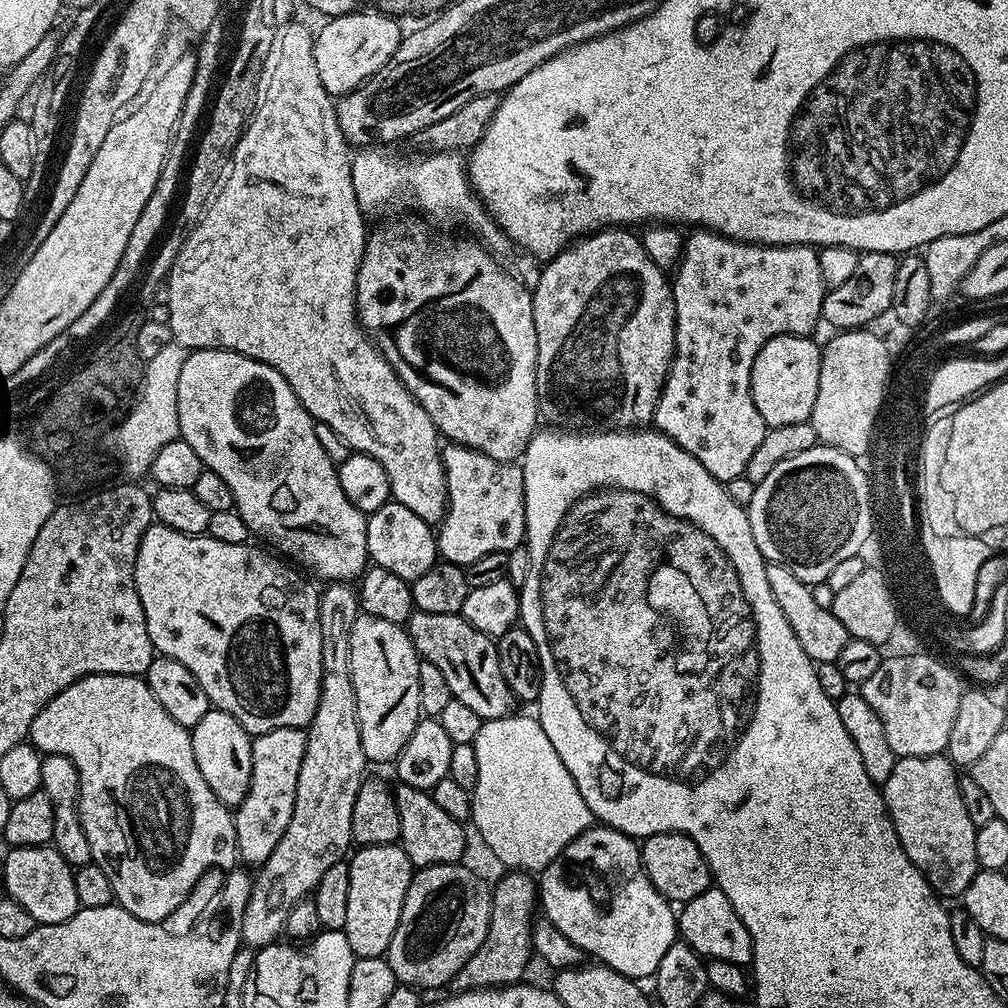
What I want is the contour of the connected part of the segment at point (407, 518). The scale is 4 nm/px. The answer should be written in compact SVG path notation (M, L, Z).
M389 502L368 516L368 554L375 567L390 570L390 574L398 574L398 578L411 582L422 578L426 570L437 564L436 532L414 510Z

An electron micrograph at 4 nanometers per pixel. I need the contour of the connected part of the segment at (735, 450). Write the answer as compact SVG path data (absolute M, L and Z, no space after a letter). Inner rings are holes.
M692 230L687 233L684 241L684 252L680 255L680 262L674 269L674 275L671 277L670 283L674 298L674 310L676 311L676 349L672 355L672 365L668 376L664 380L664 389L658 398L654 428L662 435L669 436L678 447L686 450L686 454L694 454L694 458L698 458L698 462L702 462L702 466L706 466L706 470L710 470L710 474L714 474L714 478L726 482L730 478L744 475L750 457L754 455L754 450L758 450L758 445L762 443L762 438L769 430L762 414L758 414L758 406L754 406L754 398L752 397L752 367L754 366L754 358L758 358L758 350L762 350L762 346L766 346L766 342L770 342L776 336L811 337L816 323L818 325L821 323L820 311L824 305L826 289L822 270L818 270L818 251L815 247L806 244L782 244L779 246L743 244L741 240L731 240L728 236L721 236L719 232Z

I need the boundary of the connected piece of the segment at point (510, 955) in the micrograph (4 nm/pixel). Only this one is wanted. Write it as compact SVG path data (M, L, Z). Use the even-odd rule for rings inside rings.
M508 870L492 888L492 913L486 938L478 950L453 978L453 993L469 992L471 988L504 988L507 984L519 984L525 979L528 959L533 959L532 926L538 912L538 884L529 873Z

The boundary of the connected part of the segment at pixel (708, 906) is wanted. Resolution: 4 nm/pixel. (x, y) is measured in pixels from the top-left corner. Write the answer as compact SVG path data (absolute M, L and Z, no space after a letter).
M715 886L707 888L698 898L683 901L678 912L678 936L683 943L689 944L705 961L721 960L741 966L751 965L752 939L750 930L738 918L734 906L730 906L730 898L722 894Z

